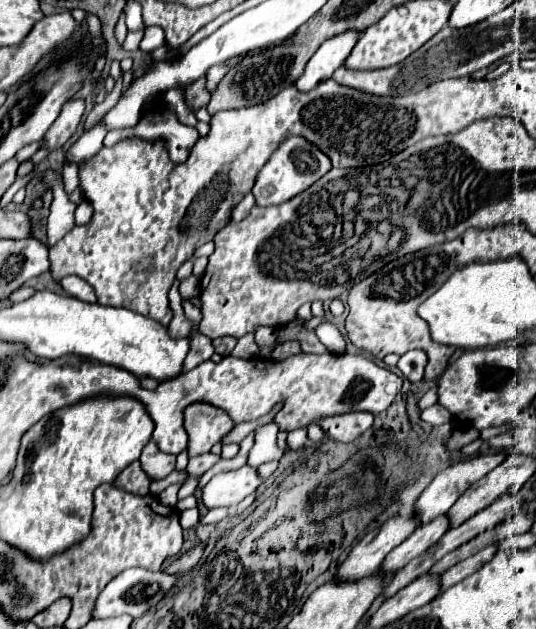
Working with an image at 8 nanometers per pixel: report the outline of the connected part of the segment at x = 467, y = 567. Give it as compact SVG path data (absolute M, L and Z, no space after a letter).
M490 545L490 547L482 549L480 553L476 553L474 557L468 557L468 559L460 561L458 565L450 567L450 569L440 577L440 593L442 593L442 591L446 591L448 587L452 587L452 585L460 583L460 581L462 581L462 579L466 579L468 575L476 573L484 563L488 563L488 561L494 557L496 547L498 547L498 545Z

